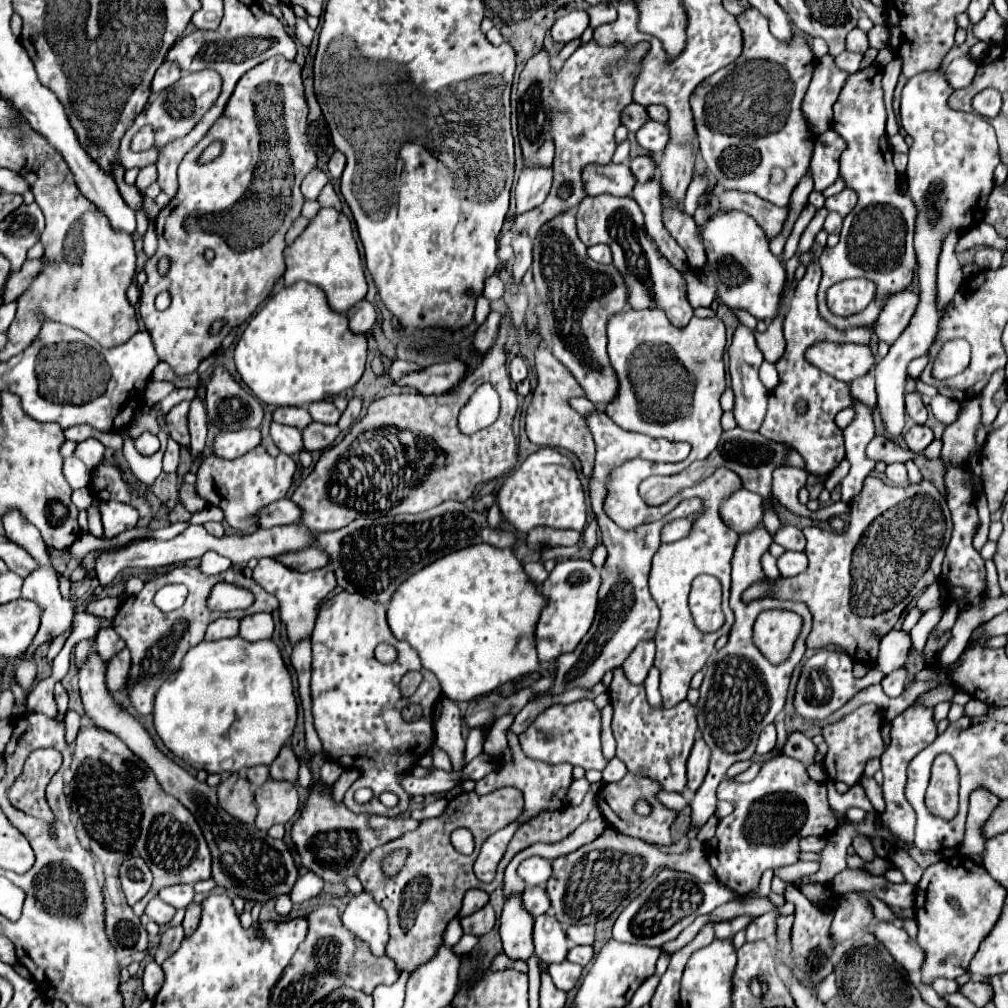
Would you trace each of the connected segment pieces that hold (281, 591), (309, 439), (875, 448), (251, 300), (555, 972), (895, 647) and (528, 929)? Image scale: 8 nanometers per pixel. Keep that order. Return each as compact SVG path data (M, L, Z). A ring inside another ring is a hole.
M269 557L259 560L257 566L253 569L252 578L258 581L268 593L278 597L280 621L286 627L286 635L288 635L288 641L292 645L296 645L302 639L308 639L312 635L320 603L336 587L336 577L334 577L332 571L310 571L305 575L298 573L298 571L292 573L290 568Z
M310 423L302 431L304 449L306 451L324 451L328 449L338 437L338 425L324 425L324 423Z
M876 435L870 443L868 443L868 447L866 447L866 453L868 453L868 457L872 457L872 461L884 461L886 465L890 465L890 463L904 463L904 461L910 461L916 453L912 453L912 451L906 451L906 449L902 449L900 445L896 445L894 441L890 441L890 439L886 439L886 437L882 437L882 435Z
M270 57L240 77L222 117L180 163L180 189L154 221L156 233L160 229L162 233L158 233L156 255L144 267L148 279L140 287L140 317L152 335L158 357L166 361L176 375L194 373L202 359L216 353L222 339L258 309L258 305L272 293L274 285L284 275L284 235L294 219L300 217L304 205L300 183L316 167L316 161L316 151L308 139L308 105L300 77L300 65L286 61L284 57ZM214 139L224 141L222 155L206 165L200 165L200 153ZM206 249L216 253L214 261L204 259ZM162 257L170 261L166 275L158 273L158 261ZM162 291L168 291L172 297L172 305L166 311L158 311L154 307L154 299ZM216 319L224 319L226 325L218 335L208 335L208 329Z
M562 961L562 963L556 963L556 965L548 965L548 975L552 977L554 985L562 991L570 991L578 983L580 973L582 973L582 967L576 965L576 963Z
M892 629L888 635L884 635L880 639L880 651L876 657L876 665L874 669L882 671L884 675L896 671L898 667L902 667L908 659L908 651L912 647L910 635L902 629Z
M520 895L510 897L504 903L502 911L502 925L500 925L500 937L504 943L504 953L510 959L522 959L528 961L534 953L532 945L532 917L522 907Z

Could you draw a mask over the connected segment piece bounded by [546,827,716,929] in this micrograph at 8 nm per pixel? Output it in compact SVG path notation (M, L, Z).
M612 827L594 839L592 843L568 853L564 857L556 857L552 861L552 877L546 883L546 893L552 905L554 917L560 921L562 929L578 923L594 925L600 919L606 919L630 893L636 889L638 879L648 879L656 869L670 867L676 871L686 871L700 881L714 881L714 873L706 861L704 845L694 837L688 841L688 847L680 855L668 855L648 845L642 839L634 839L618 833Z

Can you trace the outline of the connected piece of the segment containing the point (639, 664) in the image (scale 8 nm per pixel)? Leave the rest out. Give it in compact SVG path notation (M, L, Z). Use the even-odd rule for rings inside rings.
M640 641L640 645L636 645L636 649L630 653L622 667L632 683L644 683L652 667L652 661L654 661L654 641Z

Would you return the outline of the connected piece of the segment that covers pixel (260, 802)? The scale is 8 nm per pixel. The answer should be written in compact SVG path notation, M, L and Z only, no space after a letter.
M268 779L264 785L256 787L254 803L258 807L256 827L260 831L268 831L276 823L284 825L298 811L300 801L298 801L296 783Z

